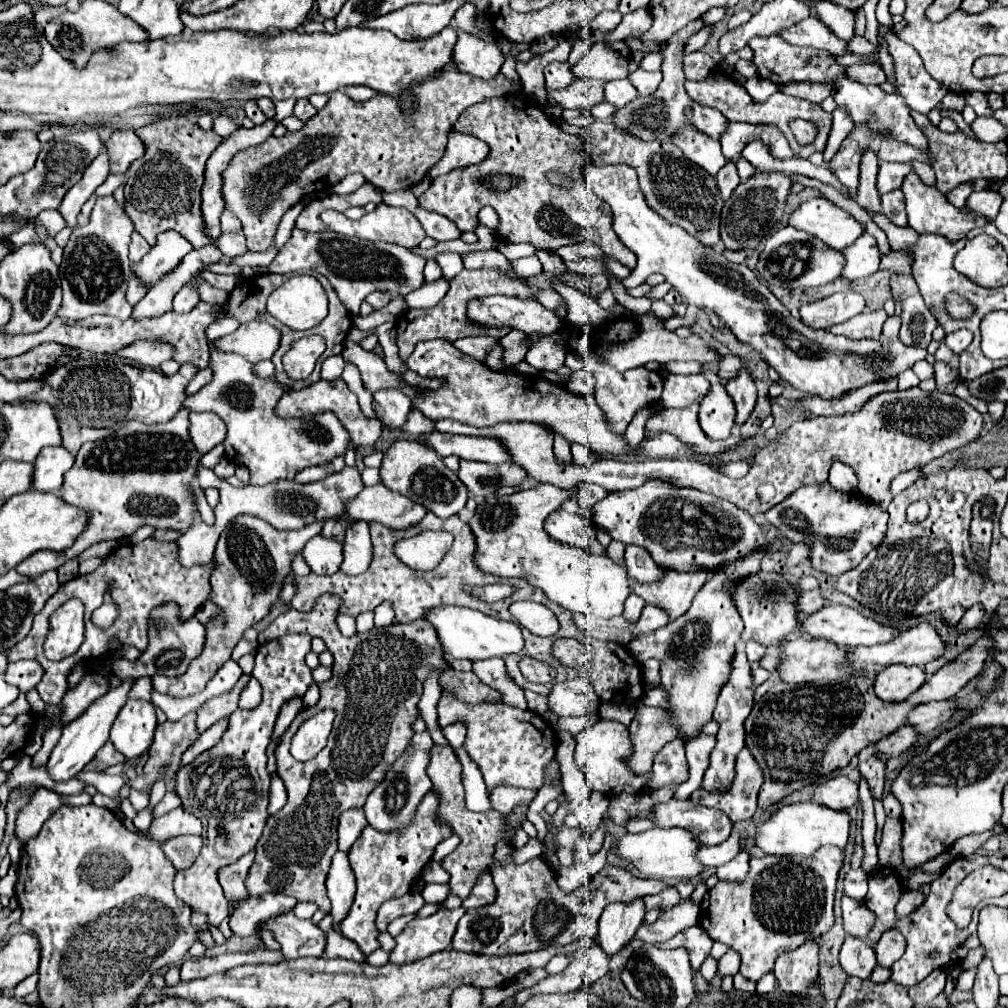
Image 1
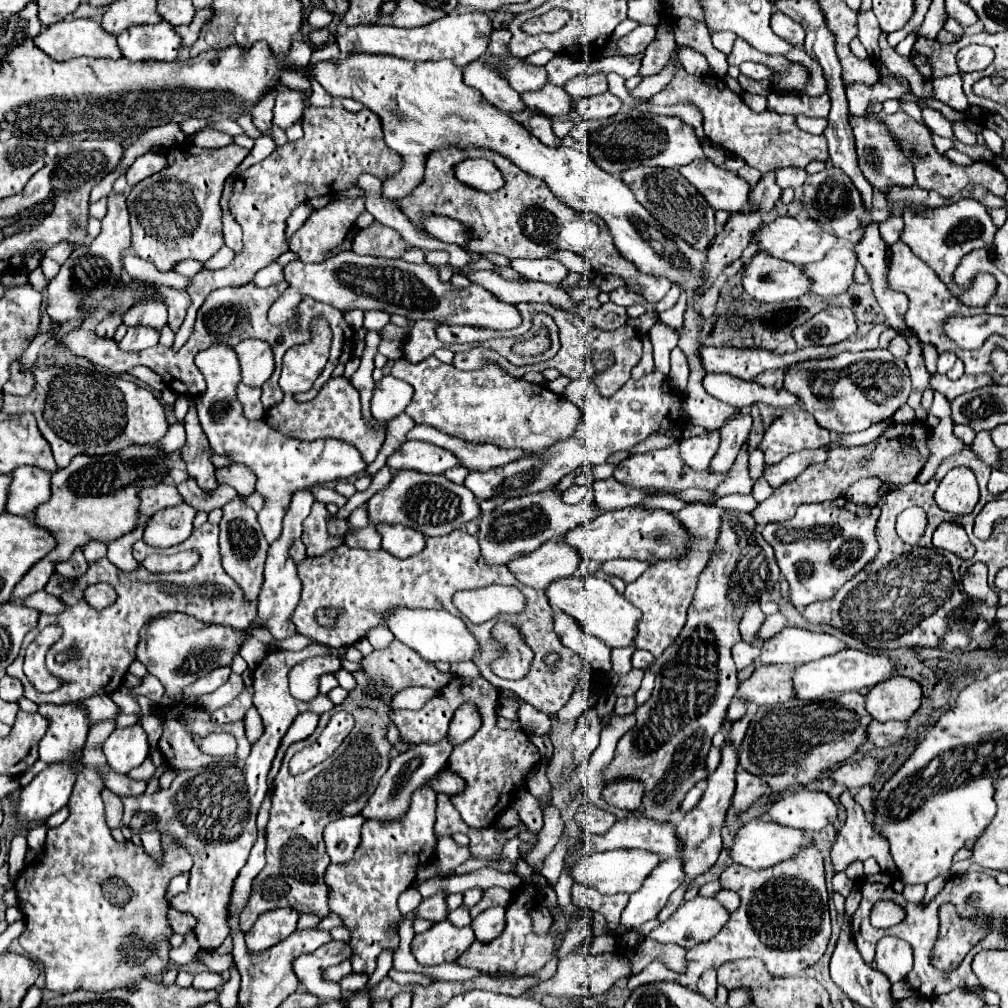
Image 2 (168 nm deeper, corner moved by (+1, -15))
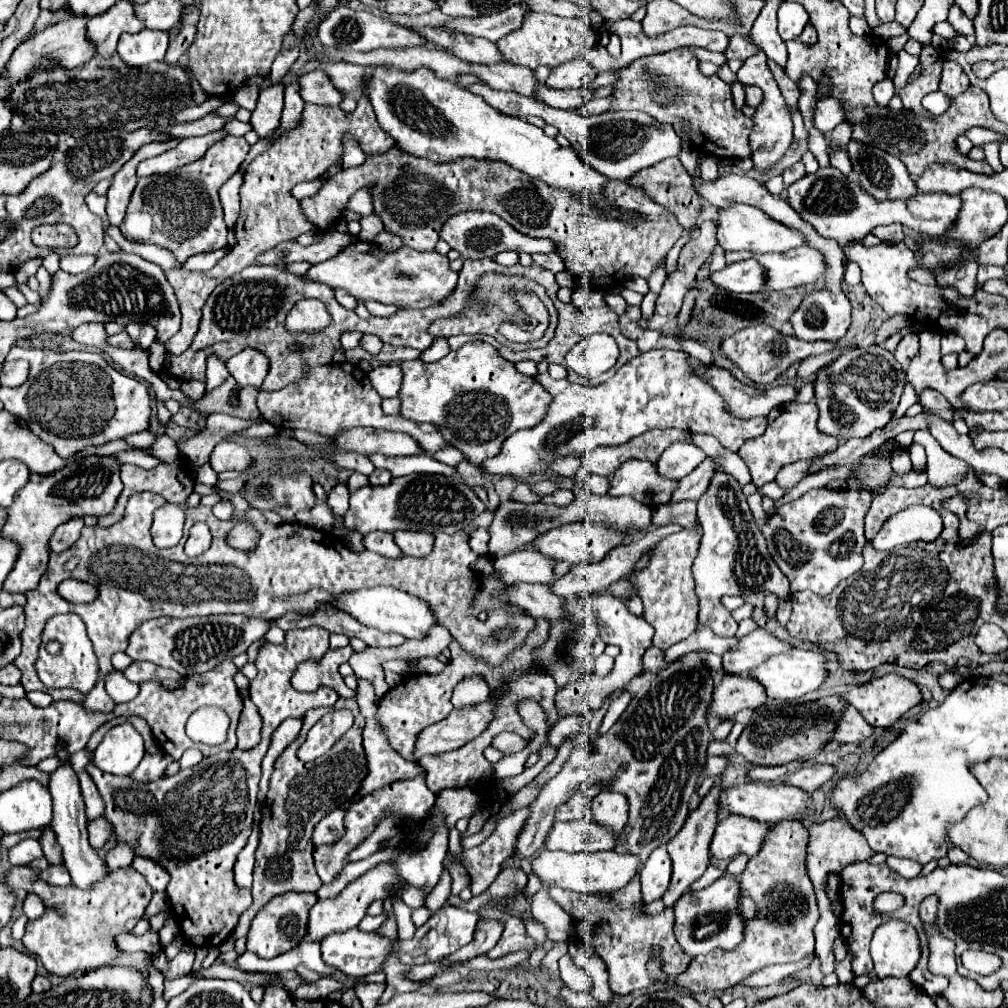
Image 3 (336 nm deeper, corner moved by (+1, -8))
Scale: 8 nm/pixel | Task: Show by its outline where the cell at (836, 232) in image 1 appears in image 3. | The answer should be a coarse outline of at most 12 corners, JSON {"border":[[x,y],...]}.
{"border":[[750,205],[720,209],[724,251],[784,253],[804,233]]}

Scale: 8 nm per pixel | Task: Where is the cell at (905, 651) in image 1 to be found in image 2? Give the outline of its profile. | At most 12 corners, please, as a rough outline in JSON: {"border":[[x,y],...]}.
{"border":[[840,650],[794,668],[798,700],[872,688],[896,662]]}

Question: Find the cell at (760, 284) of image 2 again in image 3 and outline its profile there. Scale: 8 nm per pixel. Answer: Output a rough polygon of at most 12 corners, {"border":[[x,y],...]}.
{"border":[[756,257],[726,265],[710,281],[726,291],[764,289],[764,269]]}

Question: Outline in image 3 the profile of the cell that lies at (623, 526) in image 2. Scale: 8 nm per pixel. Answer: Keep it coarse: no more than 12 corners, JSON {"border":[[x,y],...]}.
{"border":[[568,523],[534,541],[554,561],[596,563],[628,535]]}

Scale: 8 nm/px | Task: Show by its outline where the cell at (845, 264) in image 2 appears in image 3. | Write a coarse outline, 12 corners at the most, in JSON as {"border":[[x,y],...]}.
{"border":[[810,245],[758,255],[766,289],[816,283],[824,255]]}

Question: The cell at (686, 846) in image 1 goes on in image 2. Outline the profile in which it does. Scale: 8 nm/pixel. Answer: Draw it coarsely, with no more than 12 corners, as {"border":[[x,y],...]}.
{"border":[[654,852],[580,856],[568,874],[600,894],[632,894],[660,864]]}

